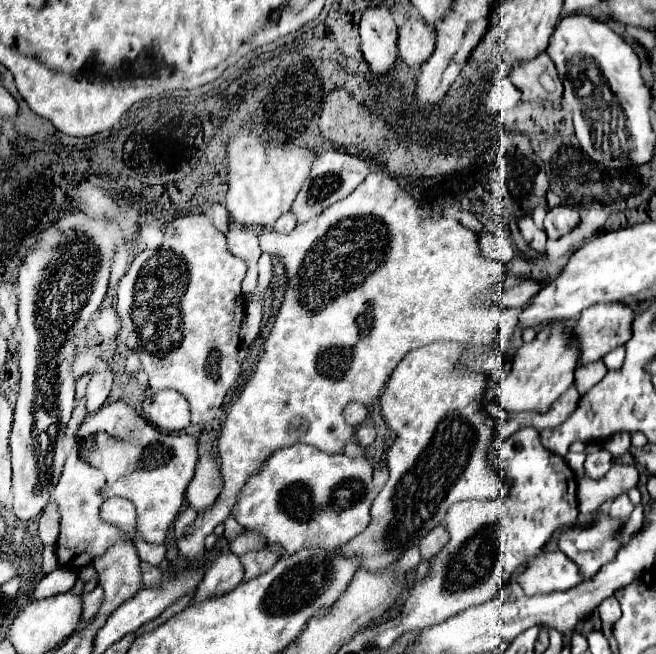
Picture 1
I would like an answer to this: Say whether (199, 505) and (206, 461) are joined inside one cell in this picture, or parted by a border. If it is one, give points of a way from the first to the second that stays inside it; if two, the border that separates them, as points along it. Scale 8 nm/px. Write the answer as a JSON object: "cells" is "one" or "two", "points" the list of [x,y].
{"cells":"one","points":[[204,483]]}

